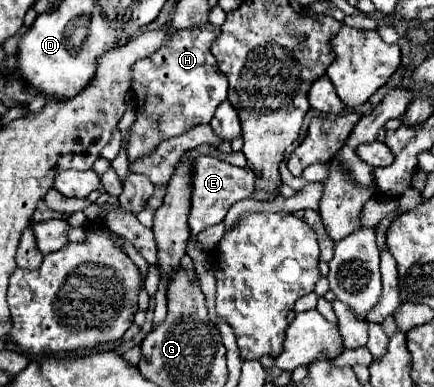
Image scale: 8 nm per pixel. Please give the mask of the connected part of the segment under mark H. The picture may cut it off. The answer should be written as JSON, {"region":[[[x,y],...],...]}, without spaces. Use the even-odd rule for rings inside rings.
{"region":[[[211,23],[173,31],[167,43],[131,67],[131,91],[137,99],[139,115],[127,143],[129,161],[151,153],[163,139],[209,123],[215,109],[227,99],[227,79],[209,49],[215,37],[219,37],[219,27]]]}

